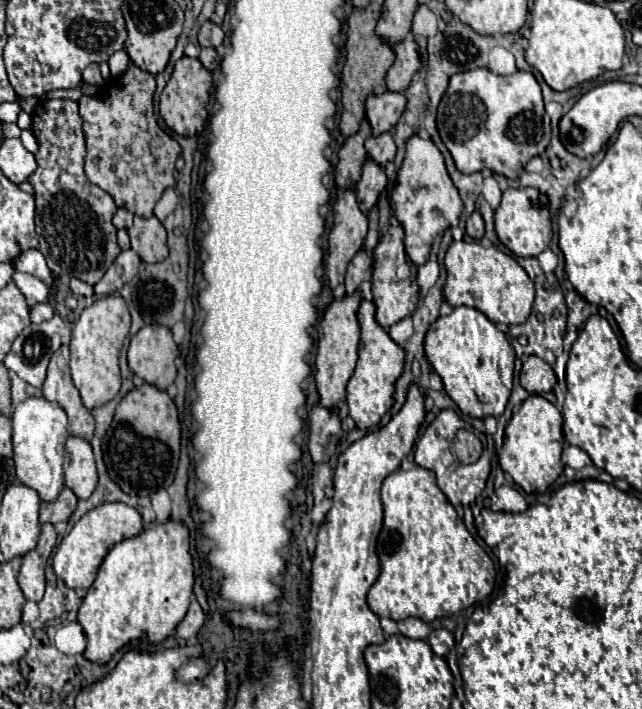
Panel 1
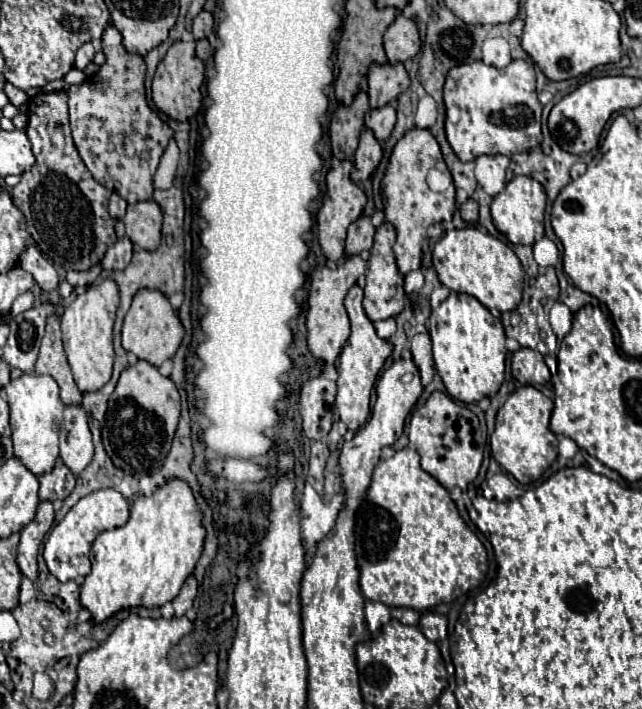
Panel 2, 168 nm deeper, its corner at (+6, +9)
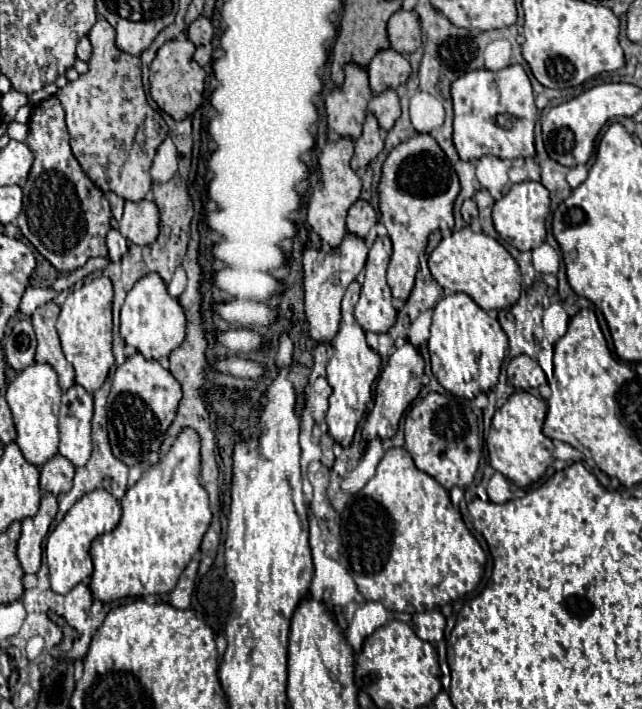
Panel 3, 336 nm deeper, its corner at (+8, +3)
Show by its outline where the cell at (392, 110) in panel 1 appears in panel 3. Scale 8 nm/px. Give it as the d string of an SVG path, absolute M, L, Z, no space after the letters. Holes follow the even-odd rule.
M394 49L380 51L368 65L370 89L374 95L384 93L386 89L398 89L410 77L410 63L396 53Z

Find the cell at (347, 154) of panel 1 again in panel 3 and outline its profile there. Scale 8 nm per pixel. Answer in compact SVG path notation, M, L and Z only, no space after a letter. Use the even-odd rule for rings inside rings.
M346 65L344 85L326 97L328 129L338 137L356 141L366 119L366 105L372 99L368 87L368 73L358 65Z

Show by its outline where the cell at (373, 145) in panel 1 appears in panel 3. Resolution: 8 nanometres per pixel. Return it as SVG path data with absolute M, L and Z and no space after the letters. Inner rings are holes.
M394 89L384 91L382 95L376 95L368 103L368 113L372 113L378 119L378 125L384 131L390 131L400 117L400 101Z

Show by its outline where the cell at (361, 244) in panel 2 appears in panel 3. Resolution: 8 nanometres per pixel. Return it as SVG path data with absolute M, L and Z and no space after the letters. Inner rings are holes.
M358 199L350 211L348 211L348 219L346 219L346 227L348 227L348 233L354 233L362 239L368 237L368 231L378 223L376 219L376 211L372 209L372 205L368 205L366 201Z

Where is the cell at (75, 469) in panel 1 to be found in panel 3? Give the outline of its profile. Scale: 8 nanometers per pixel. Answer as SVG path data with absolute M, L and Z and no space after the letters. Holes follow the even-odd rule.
M80 385L70 387L62 395L60 407L60 455L72 461L74 467L82 467L90 459L90 419L92 395Z

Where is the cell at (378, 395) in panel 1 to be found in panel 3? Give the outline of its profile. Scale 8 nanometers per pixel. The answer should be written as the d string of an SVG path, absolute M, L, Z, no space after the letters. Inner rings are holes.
M354 281L348 285L346 295L342 299L342 323L340 323L338 335L332 339L332 359L328 363L328 377L326 377L328 385L332 387L330 407L326 413L328 433L342 447L348 447L352 443L356 427L358 427L360 419L364 417L366 405L372 397L372 385L382 367L380 355L368 347L366 333L354 319L354 307L358 303L358 297L360 297L360 285L358 285L358 281Z

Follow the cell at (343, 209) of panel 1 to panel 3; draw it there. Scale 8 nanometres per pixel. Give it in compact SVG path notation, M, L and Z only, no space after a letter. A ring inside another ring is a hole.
M340 137L336 141L328 141L324 151L318 157L322 177L320 177L318 187L314 187L310 203L308 203L308 223L320 235L322 243L328 245L330 249L340 247L344 235L348 233L346 215L348 215L348 209L352 207L352 203L356 203L356 199L360 199L360 191L362 191L362 181L350 167L352 153L354 153L354 143L350 139Z

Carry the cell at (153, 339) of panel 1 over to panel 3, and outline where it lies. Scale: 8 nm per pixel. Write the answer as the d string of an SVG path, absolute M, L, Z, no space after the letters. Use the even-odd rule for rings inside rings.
M148 273L128 291L120 311L120 335L126 345L134 347L148 361L160 361L182 345L186 337L186 317L178 299L172 299L168 295L160 275Z

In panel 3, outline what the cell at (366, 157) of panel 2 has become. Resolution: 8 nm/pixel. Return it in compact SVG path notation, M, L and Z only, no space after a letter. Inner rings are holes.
M368 115L364 121L364 129L360 139L356 141L354 157L352 157L352 169L362 171L368 167L368 163L382 151L384 141L380 137L380 127L374 115Z

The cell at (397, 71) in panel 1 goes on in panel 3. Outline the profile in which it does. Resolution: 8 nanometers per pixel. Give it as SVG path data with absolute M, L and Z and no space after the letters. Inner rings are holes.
M396 11L388 21L388 41L400 55L410 55L420 47L420 21L414 11Z

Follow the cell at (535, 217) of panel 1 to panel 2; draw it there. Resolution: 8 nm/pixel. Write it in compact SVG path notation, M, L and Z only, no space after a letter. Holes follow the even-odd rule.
M514 177L502 193L498 193L492 201L492 219L496 229L510 241L520 245L532 245L534 241L544 237L544 207L546 207L546 191L532 177Z

